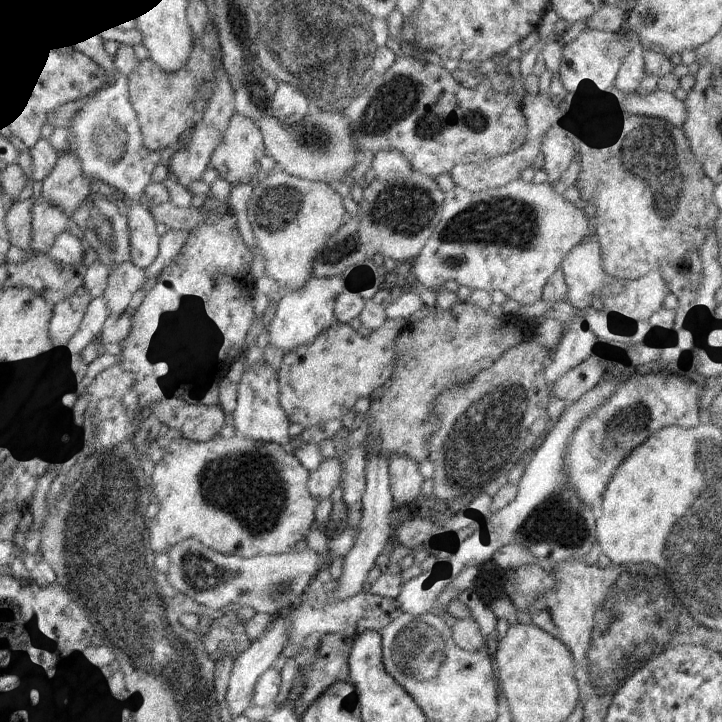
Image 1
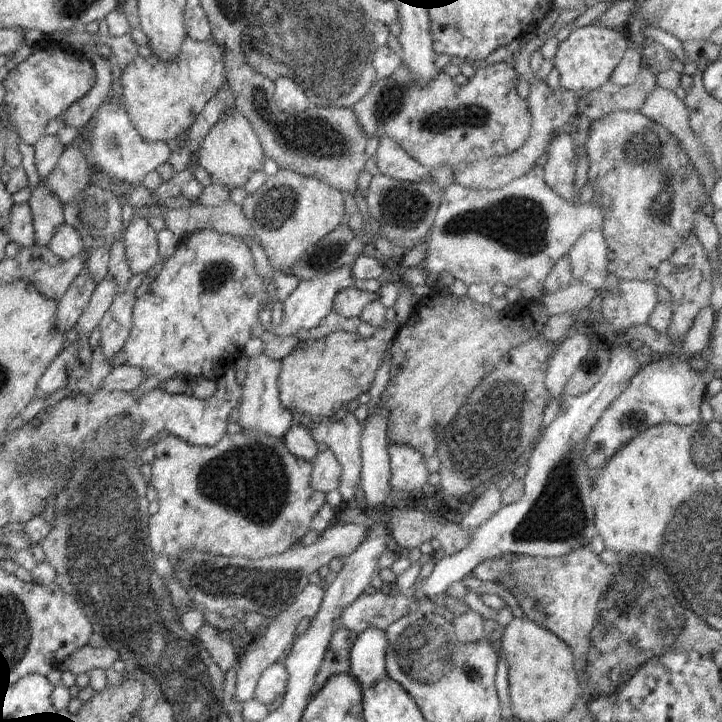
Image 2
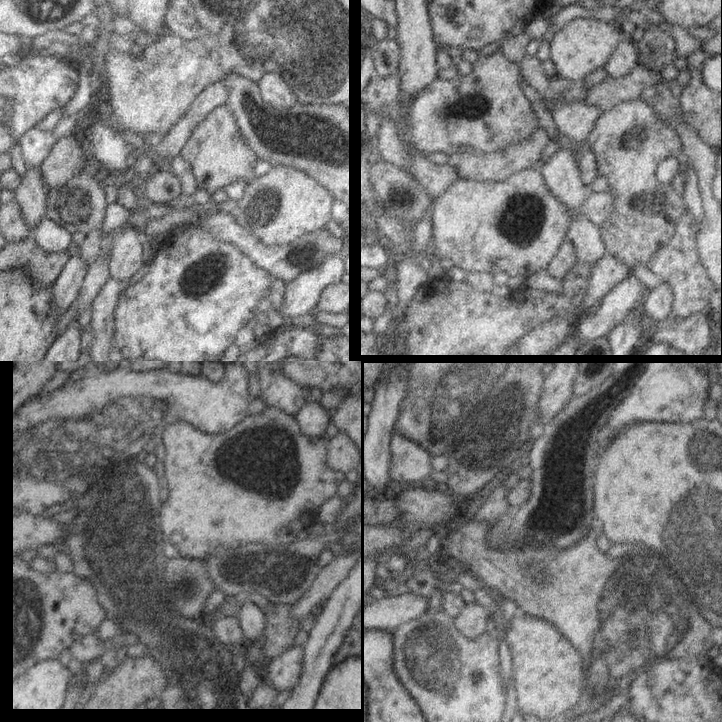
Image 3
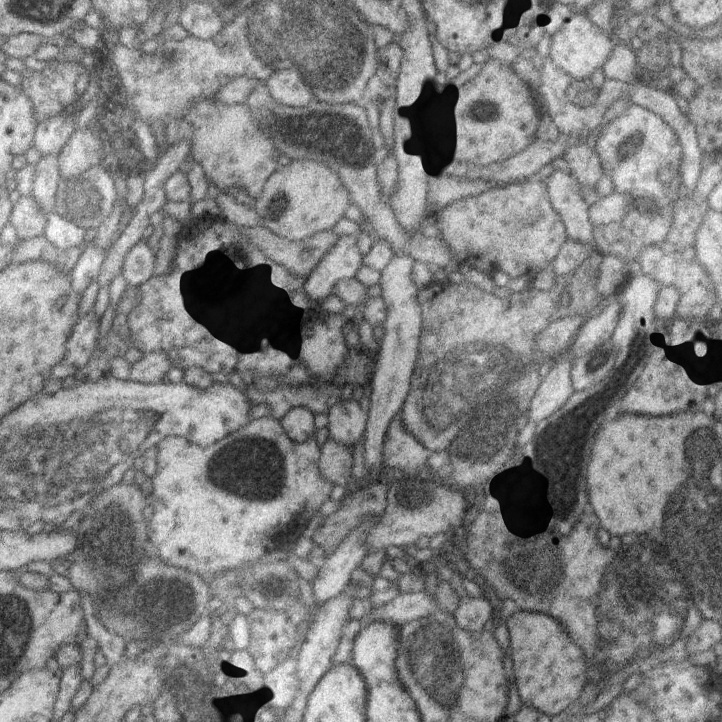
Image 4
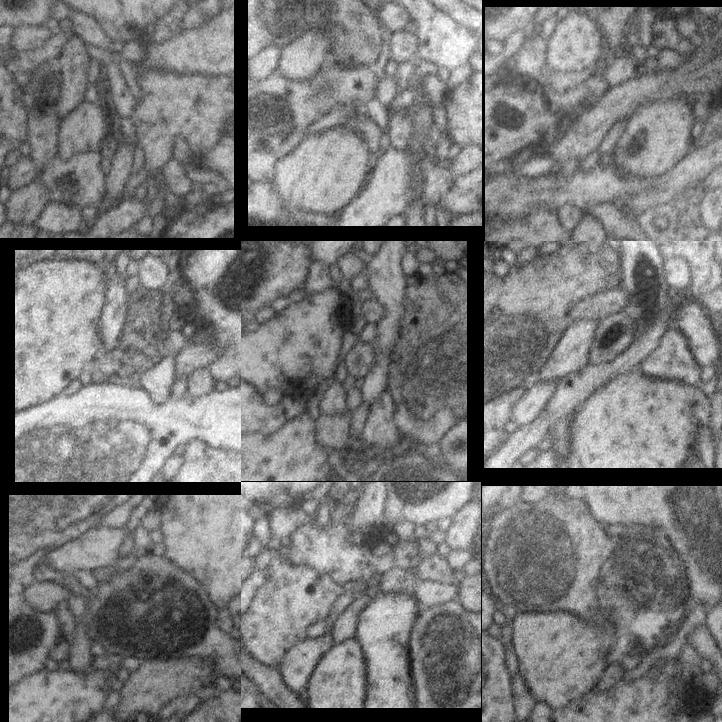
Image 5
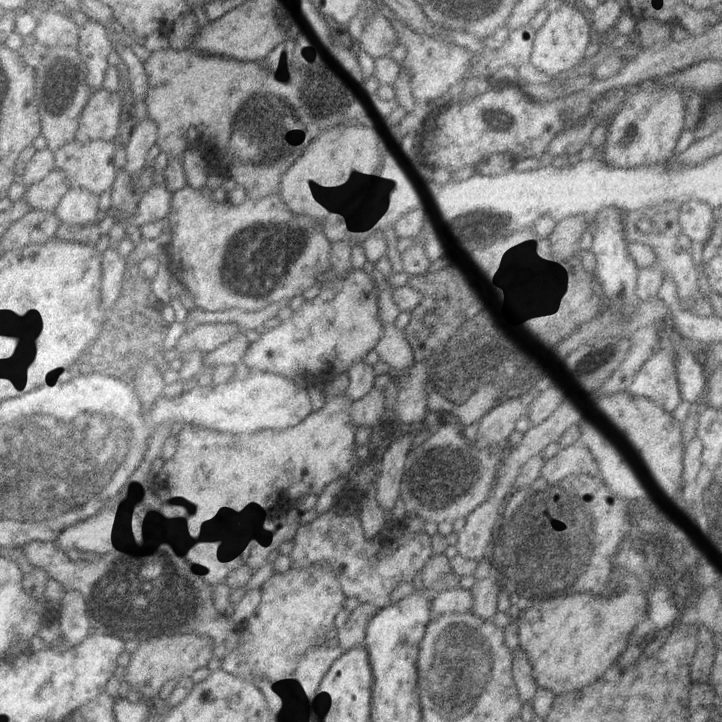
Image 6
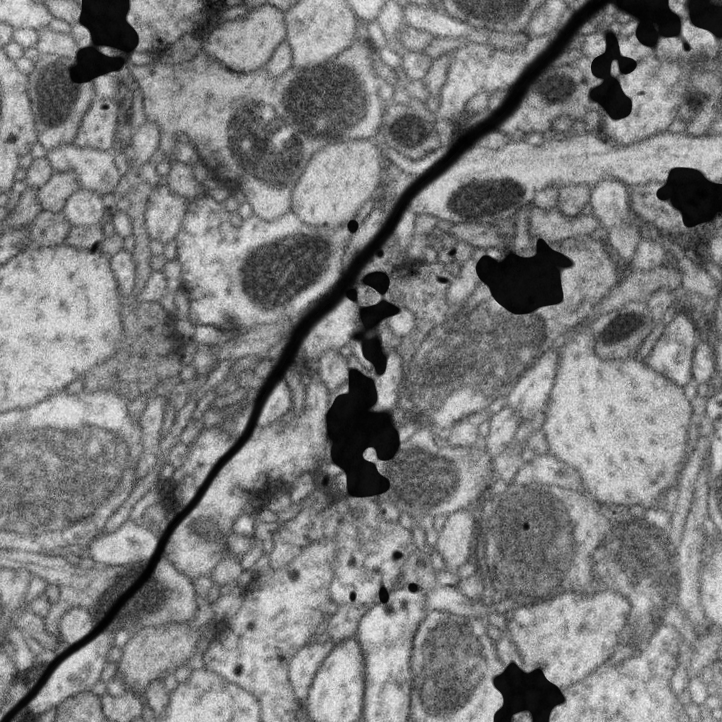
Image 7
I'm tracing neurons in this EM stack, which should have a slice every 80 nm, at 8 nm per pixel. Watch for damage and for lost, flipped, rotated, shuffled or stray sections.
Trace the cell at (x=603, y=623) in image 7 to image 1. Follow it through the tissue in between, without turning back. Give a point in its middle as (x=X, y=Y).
(x=536, y=672)

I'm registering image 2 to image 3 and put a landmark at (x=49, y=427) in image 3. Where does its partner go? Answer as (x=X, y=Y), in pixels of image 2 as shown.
(x=36, y=440)

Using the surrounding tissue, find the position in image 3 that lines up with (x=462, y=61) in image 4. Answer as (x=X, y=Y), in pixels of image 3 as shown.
(x=461, y=54)

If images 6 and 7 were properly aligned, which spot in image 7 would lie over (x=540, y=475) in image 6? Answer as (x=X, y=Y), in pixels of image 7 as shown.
(x=514, y=482)

